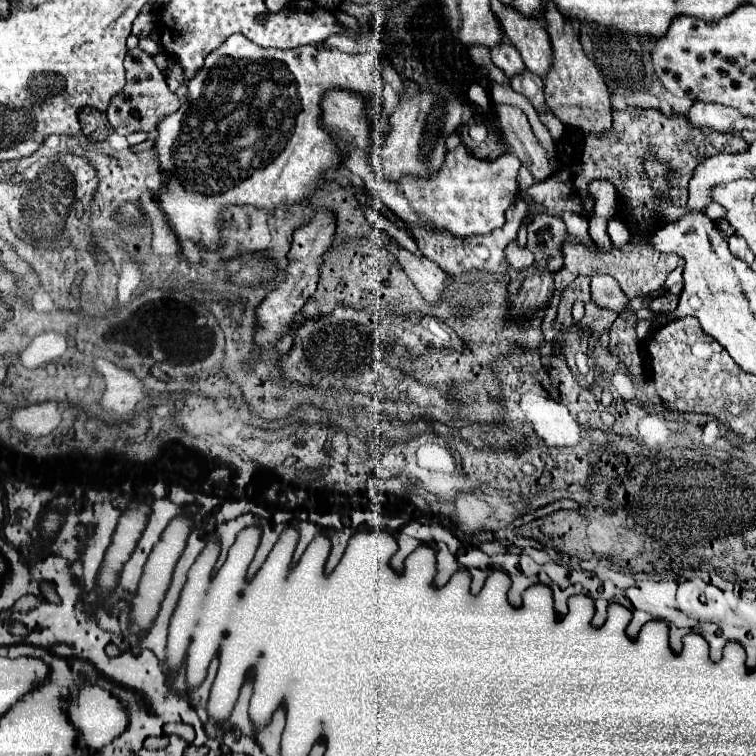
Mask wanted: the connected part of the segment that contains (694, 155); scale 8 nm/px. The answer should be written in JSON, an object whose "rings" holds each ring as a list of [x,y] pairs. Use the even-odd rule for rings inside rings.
{"rings":[[[628,106],[622,111],[613,111],[613,127],[607,135],[589,135],[585,139],[585,151],[581,161],[573,165],[559,167],[545,181],[533,183],[523,191],[529,199],[529,209],[539,205],[547,215],[559,217],[563,211],[579,213],[589,217],[593,211],[595,199],[589,193],[589,183],[595,179],[605,179],[615,185],[619,197],[619,211],[623,211],[625,225],[631,235],[643,237],[653,233],[659,227],[659,209],[665,203],[685,207],[689,199],[687,185],[699,163],[717,155],[717,153],[741,153],[747,149],[747,143],[741,139],[741,133],[695,133],[687,119],[681,115],[665,117],[661,111]],[[653,155],[655,159],[669,165],[669,189],[659,193],[653,189],[647,171],[643,169],[645,157]]]}

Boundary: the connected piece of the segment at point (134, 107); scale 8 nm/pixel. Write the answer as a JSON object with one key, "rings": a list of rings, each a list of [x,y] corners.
{"rings":[[[135,47],[133,51],[127,53],[125,69],[127,69],[127,85],[123,87],[123,91],[119,95],[115,95],[111,99],[111,105],[107,109],[107,119],[113,125],[113,129],[125,137],[131,135],[133,131],[139,131],[139,129],[153,133],[155,125],[159,121],[163,121],[167,115],[171,115],[179,109],[181,99],[169,91],[161,71],[153,63],[151,55],[143,53],[139,47]]]}

